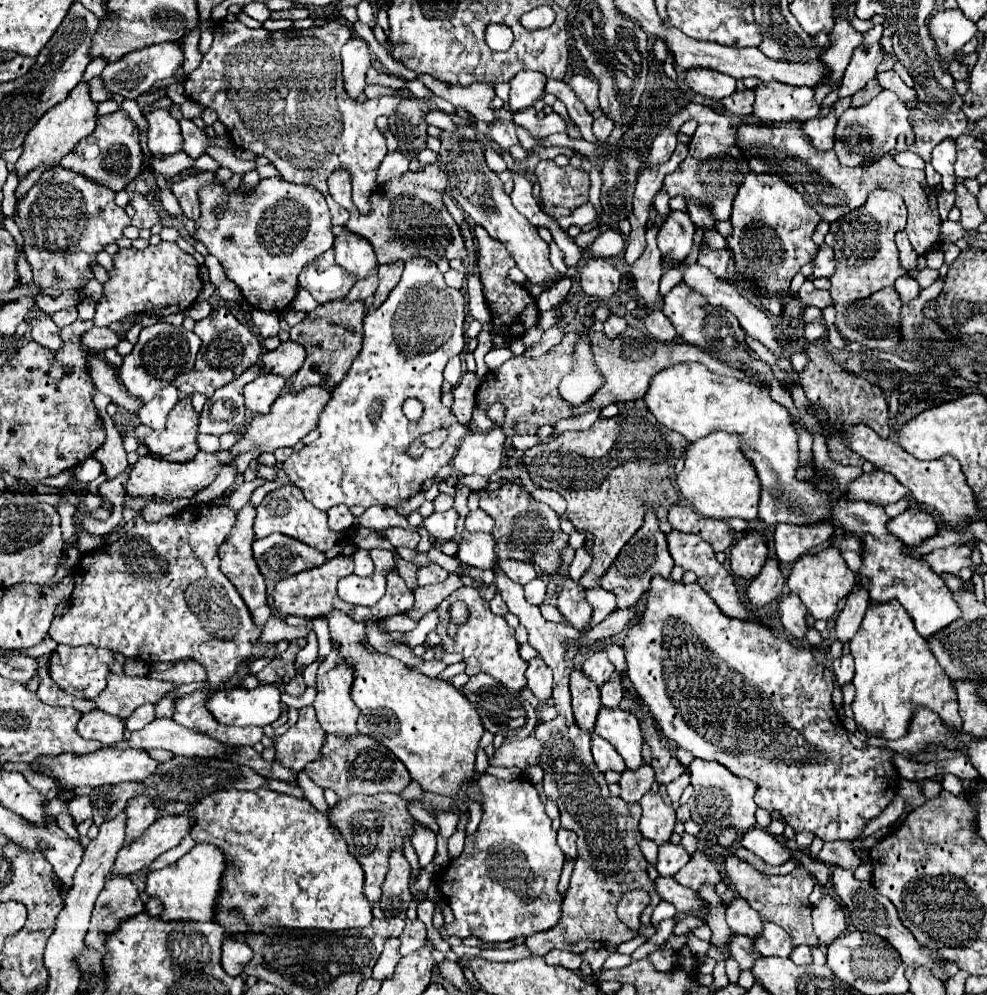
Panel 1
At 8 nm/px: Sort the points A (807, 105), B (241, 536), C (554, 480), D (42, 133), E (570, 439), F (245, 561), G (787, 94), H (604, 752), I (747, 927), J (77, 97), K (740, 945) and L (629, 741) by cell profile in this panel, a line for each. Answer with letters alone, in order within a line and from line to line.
A G
B F
C E
D J
H
I
K
L

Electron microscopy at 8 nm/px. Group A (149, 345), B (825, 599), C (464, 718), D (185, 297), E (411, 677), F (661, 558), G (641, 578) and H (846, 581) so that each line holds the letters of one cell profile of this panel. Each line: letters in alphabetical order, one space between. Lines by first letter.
A
B H
C E
D
F G

